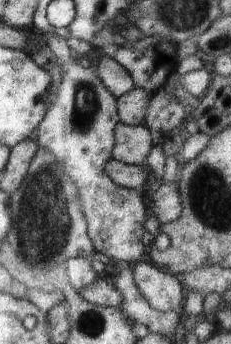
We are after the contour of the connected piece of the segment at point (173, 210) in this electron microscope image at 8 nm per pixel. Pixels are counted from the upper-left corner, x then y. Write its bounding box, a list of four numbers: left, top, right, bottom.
[150,181,182,226]

